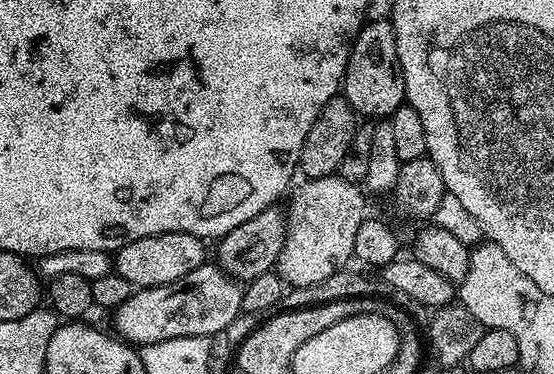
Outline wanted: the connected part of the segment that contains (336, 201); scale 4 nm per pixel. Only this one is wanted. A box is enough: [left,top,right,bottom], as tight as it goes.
[277,174,365,288]

